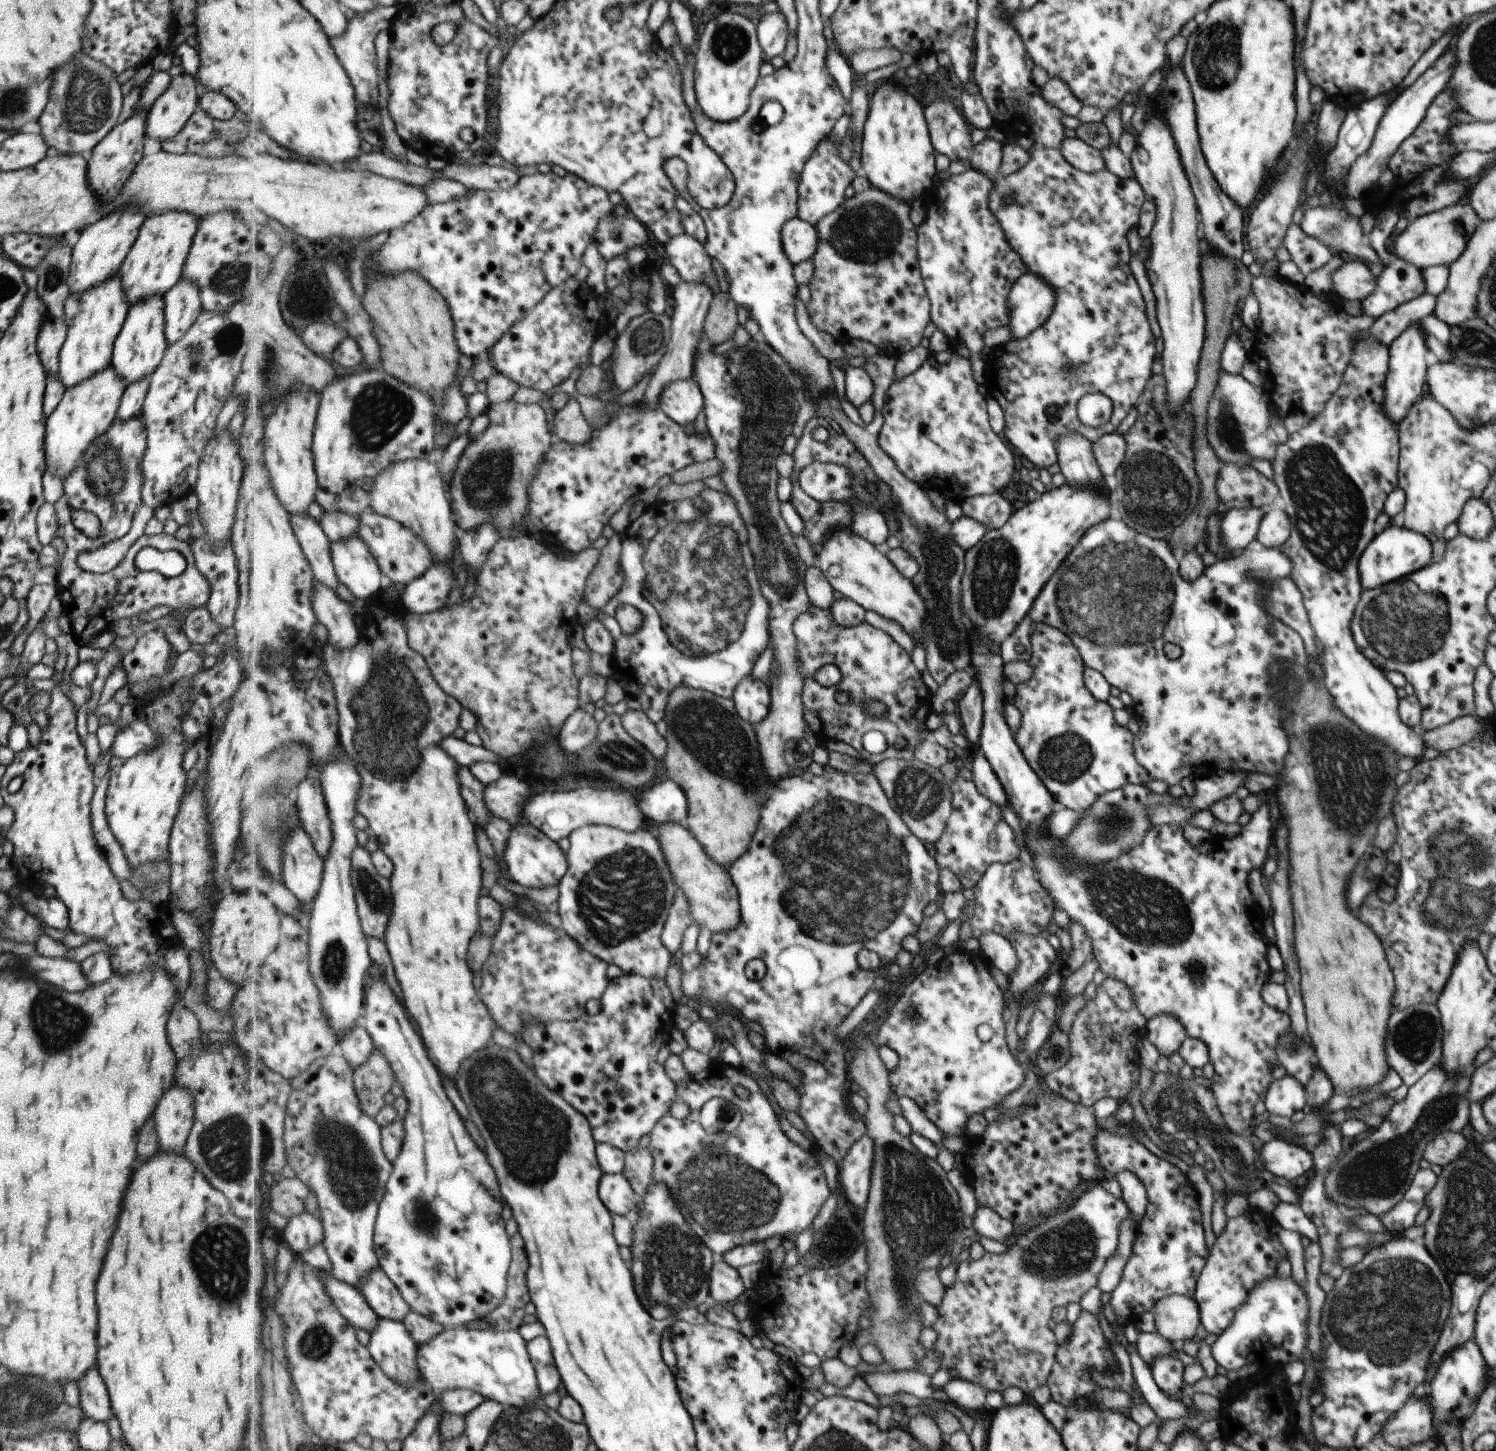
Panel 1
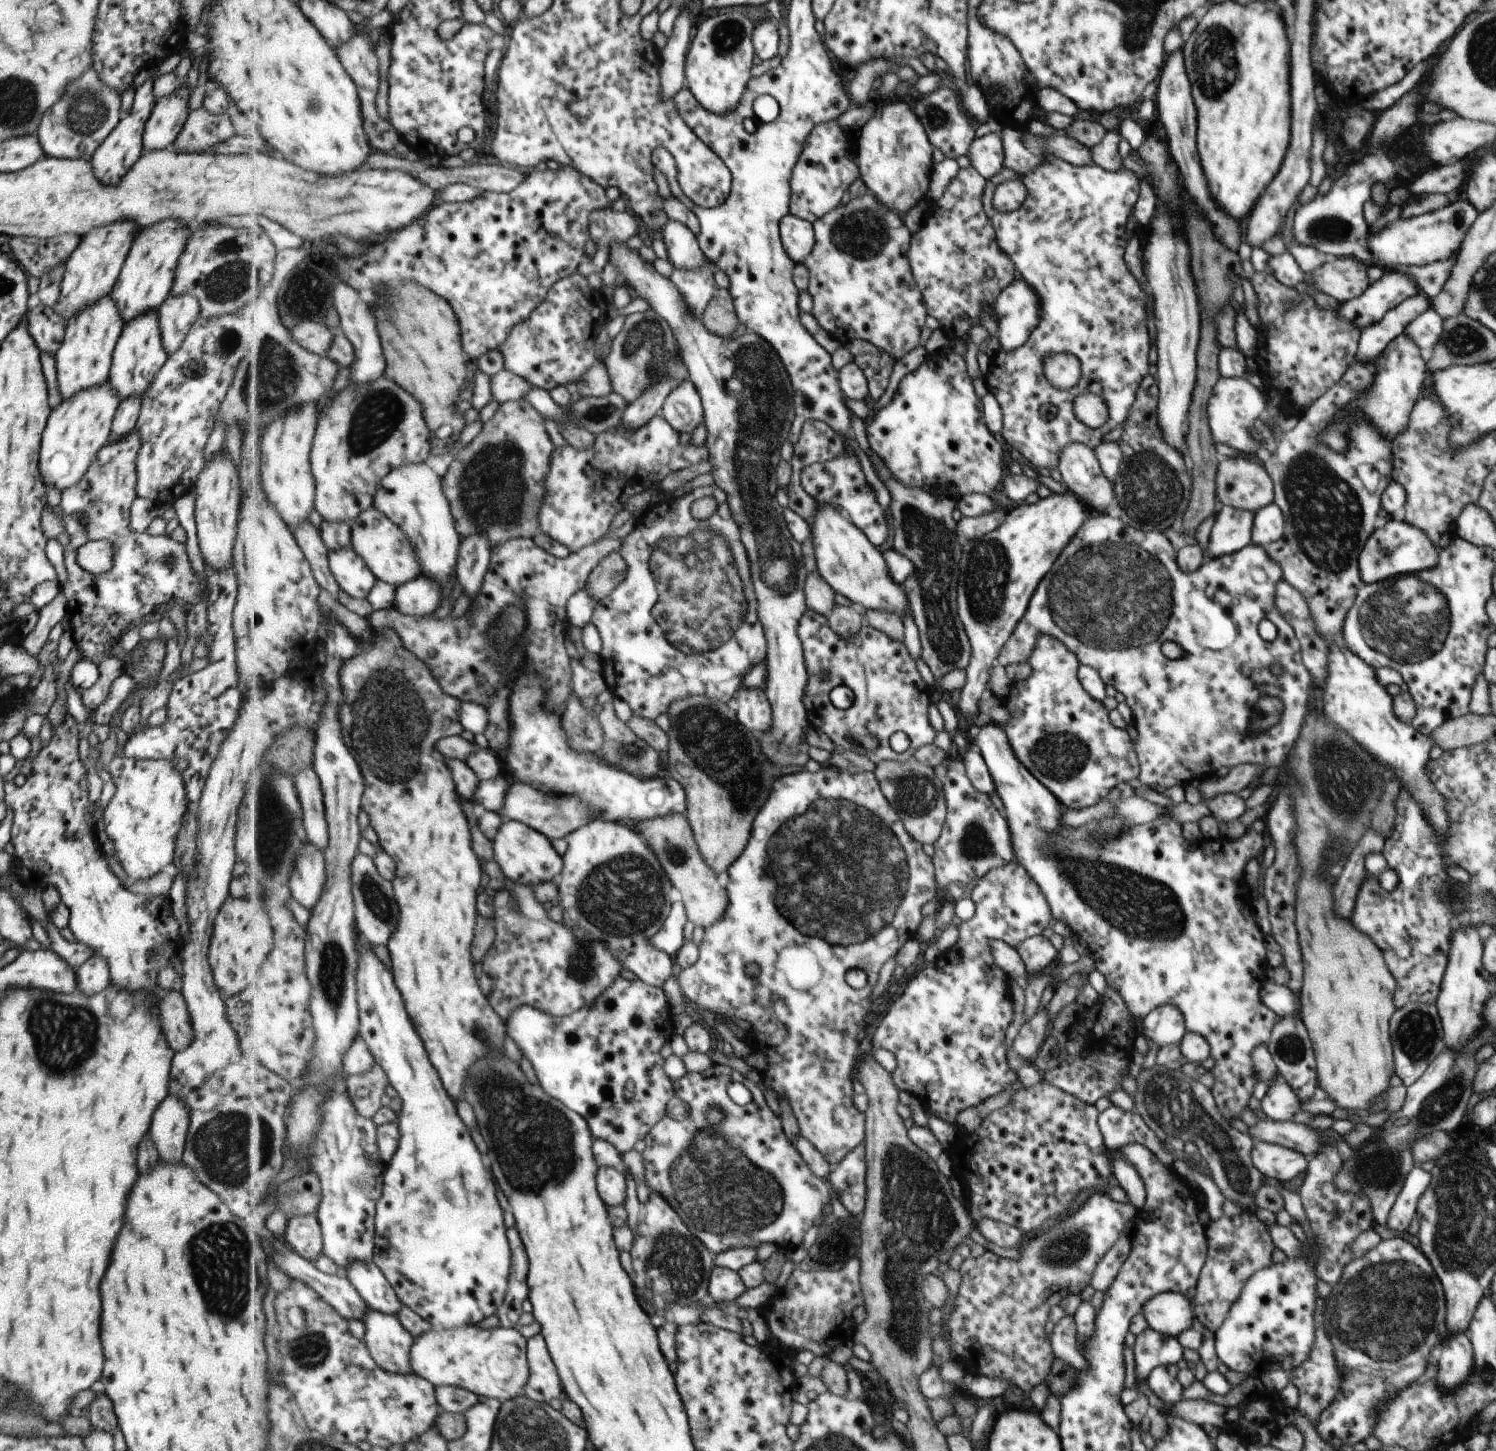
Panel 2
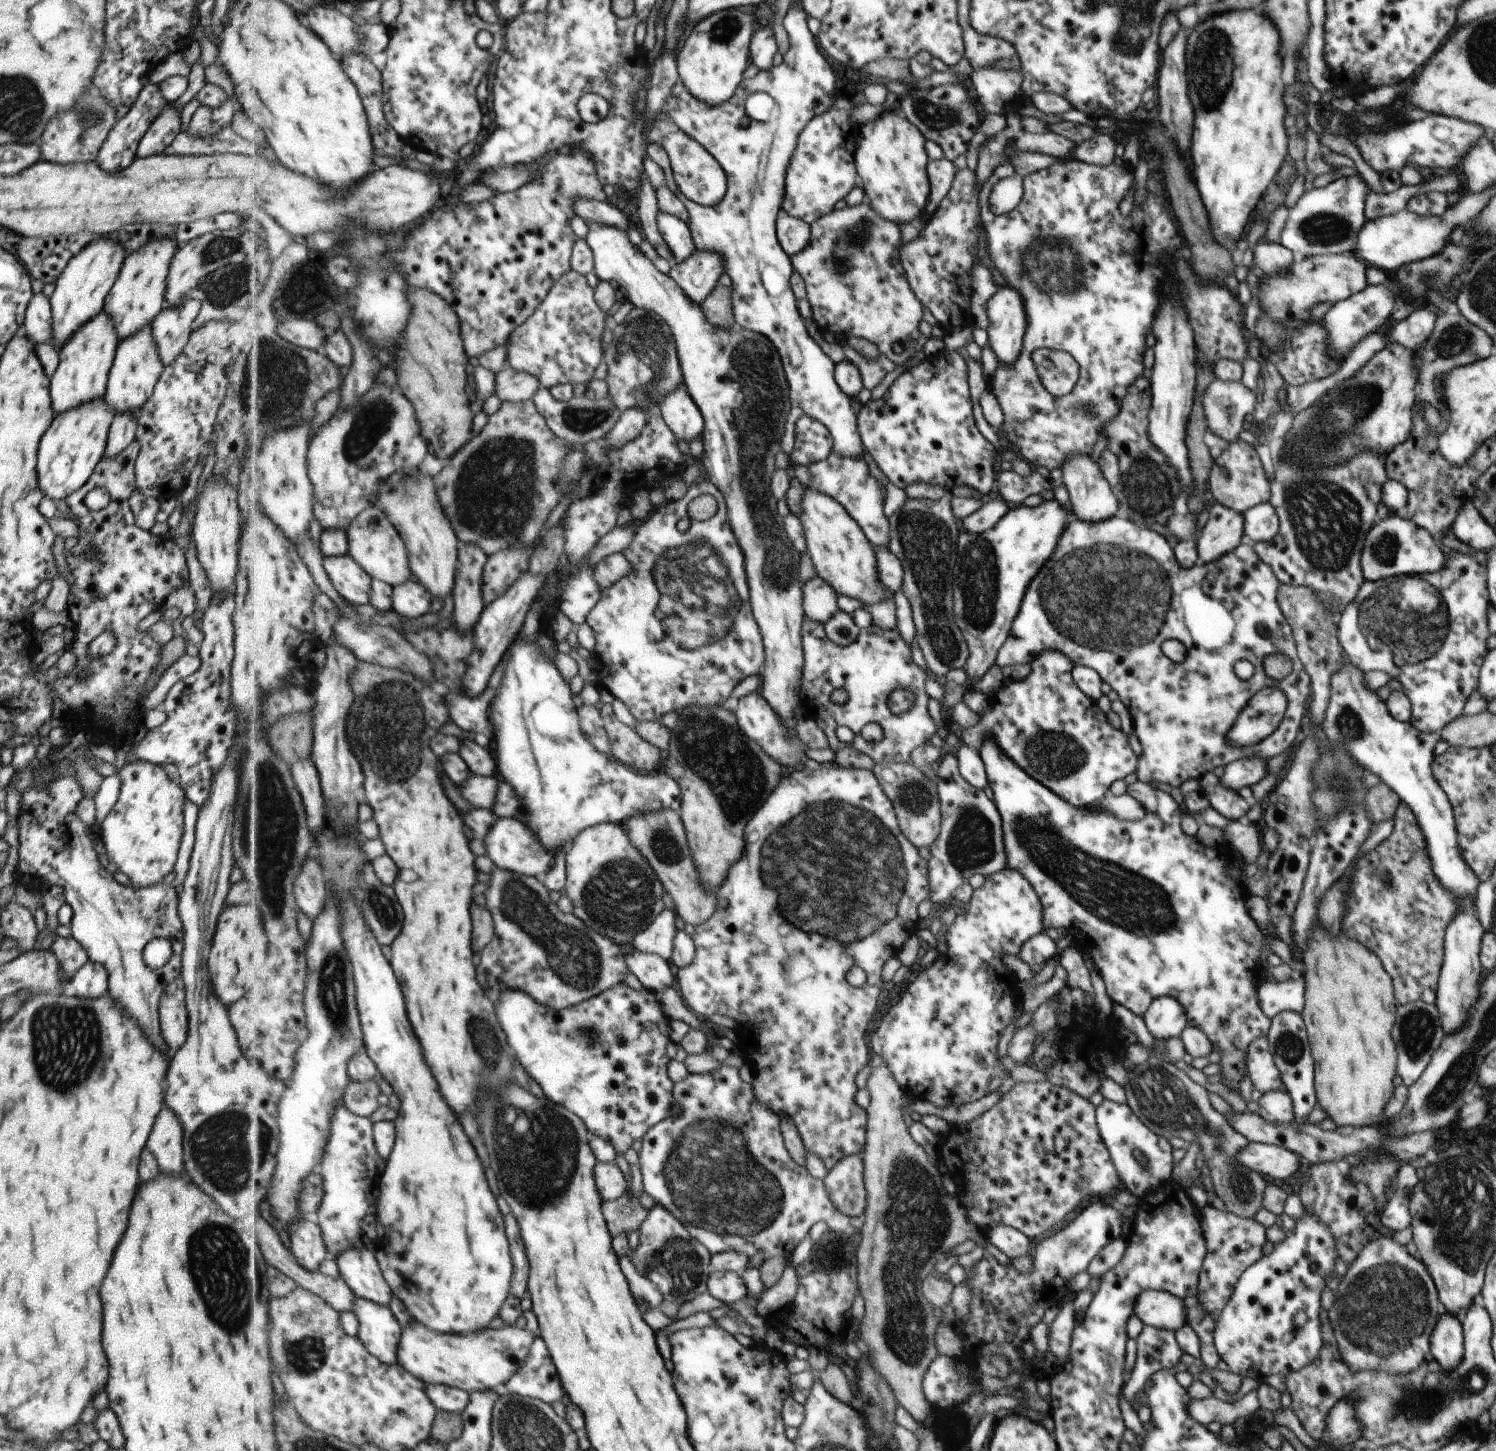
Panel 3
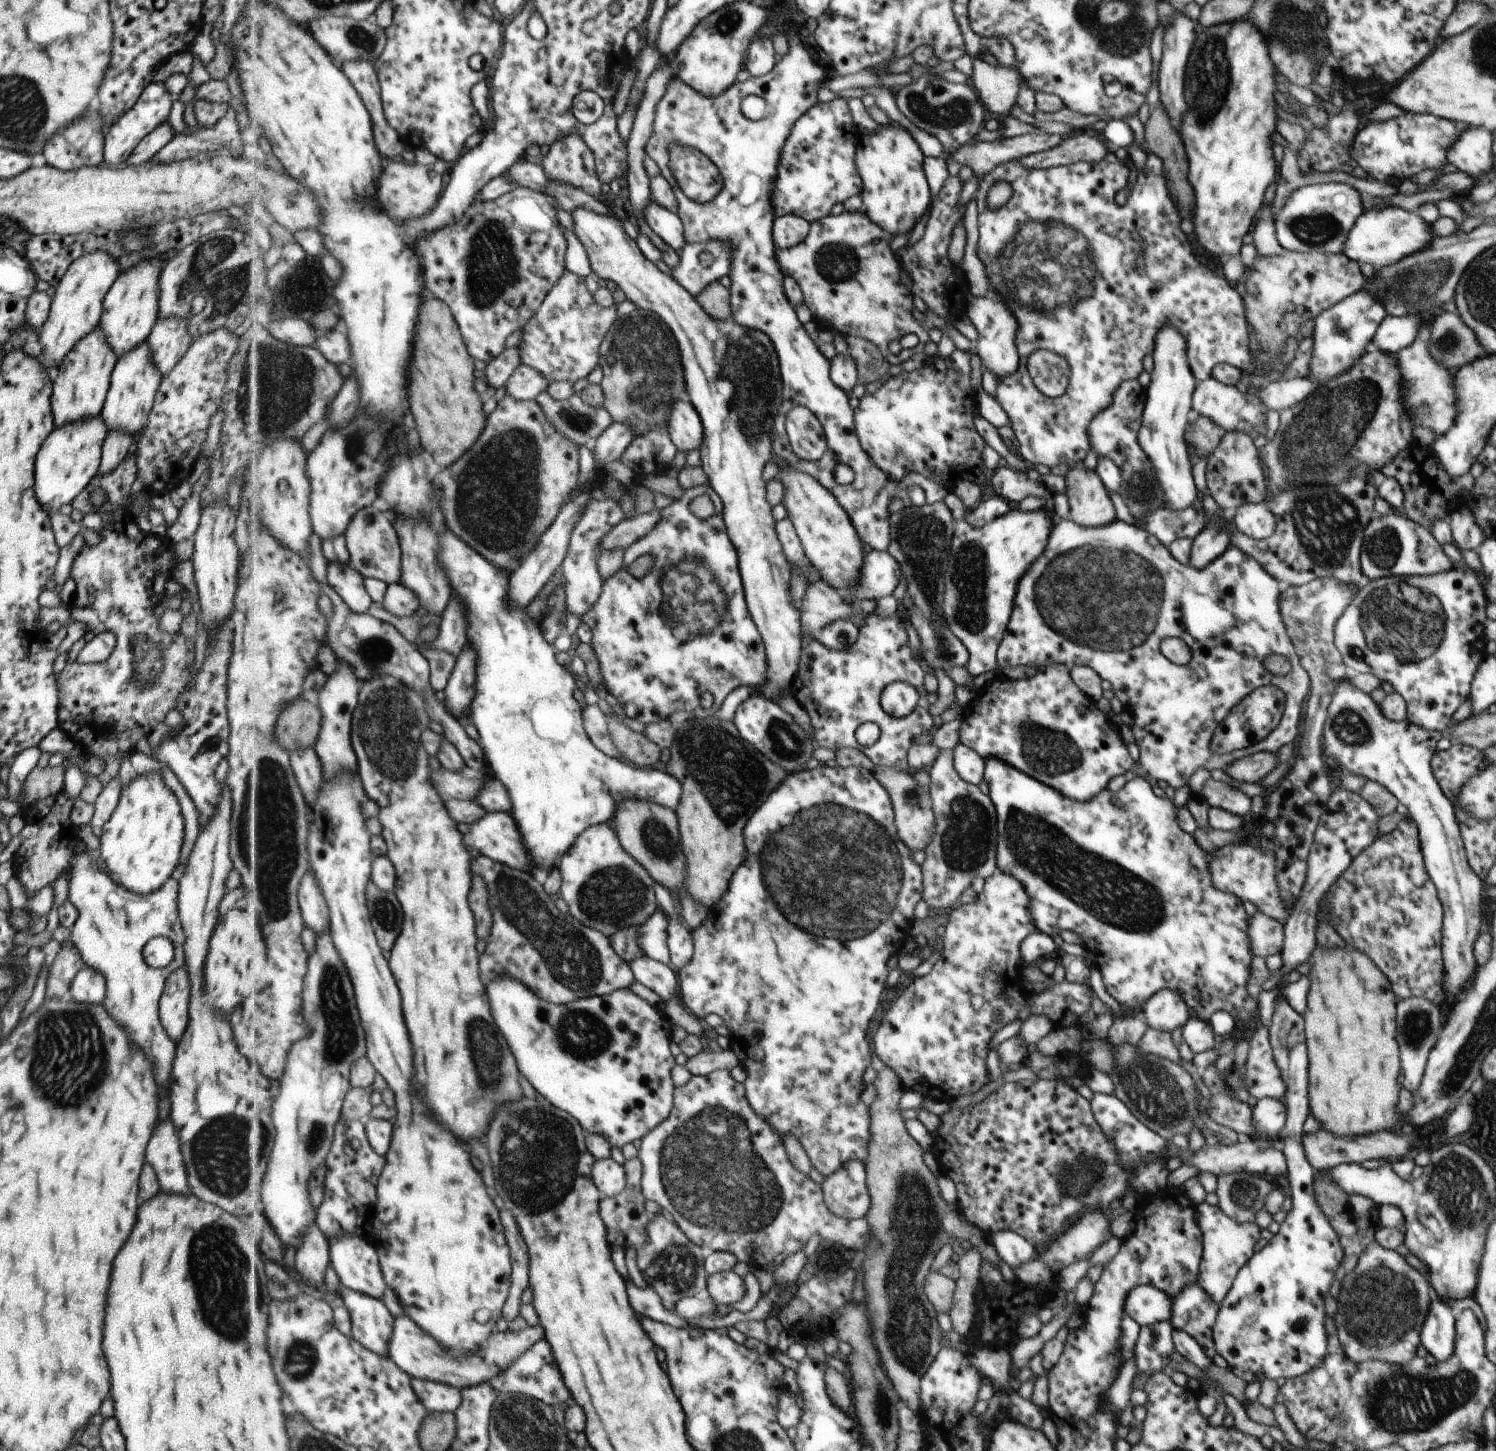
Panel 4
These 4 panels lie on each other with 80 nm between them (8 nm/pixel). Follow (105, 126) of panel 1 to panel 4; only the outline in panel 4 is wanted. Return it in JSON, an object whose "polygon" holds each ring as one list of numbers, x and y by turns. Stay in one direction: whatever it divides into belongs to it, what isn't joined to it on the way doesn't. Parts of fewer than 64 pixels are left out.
{"polygon":[[95,105,85,112,85,116,81,116,81,120,73,120,73,124,67,124,63,130,53,134,53,138,45,144,42,150,45,164,61,172,75,170,81,166,99,166,103,160,104,136,101,134,101,126,103,126,103,120]]}

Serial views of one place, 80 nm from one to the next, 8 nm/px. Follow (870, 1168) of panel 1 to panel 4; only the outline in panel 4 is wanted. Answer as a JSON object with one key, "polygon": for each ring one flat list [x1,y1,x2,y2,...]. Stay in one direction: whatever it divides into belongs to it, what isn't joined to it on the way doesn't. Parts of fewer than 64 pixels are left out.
{"polygon":[[851,1160,822,1182,825,1204,837,1217,863,1219,872,1208,868,1170,861,1160]]}

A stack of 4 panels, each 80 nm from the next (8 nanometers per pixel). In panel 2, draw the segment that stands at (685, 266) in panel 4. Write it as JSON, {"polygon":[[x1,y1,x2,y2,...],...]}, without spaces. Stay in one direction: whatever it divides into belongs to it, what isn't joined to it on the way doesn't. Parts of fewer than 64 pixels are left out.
{"polygon":[[709,260,703,268,688,270,676,269,670,278,682,292,684,300,687,301,688,308,696,314,697,317,704,315,712,298,716,295,715,280,713,279,713,270,709,266]]}

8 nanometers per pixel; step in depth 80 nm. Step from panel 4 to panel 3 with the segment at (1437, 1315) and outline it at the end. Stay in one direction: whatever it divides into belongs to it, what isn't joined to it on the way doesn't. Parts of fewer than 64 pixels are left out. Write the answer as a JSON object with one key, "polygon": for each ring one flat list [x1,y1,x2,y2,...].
{"polygon":[[1445,1312,1437,1319,1436,1326,1429,1335,1428,1345,1443,1373,1452,1371,1464,1356,1464,1335,1460,1320]]}

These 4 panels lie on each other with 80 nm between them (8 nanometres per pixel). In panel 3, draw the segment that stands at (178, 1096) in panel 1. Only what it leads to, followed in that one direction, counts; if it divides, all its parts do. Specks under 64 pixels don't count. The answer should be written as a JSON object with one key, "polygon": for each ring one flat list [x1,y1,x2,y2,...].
{"polygon":[[168,1106,161,1108,149,1132,147,1148,153,1152,159,1170,166,1175,183,1174,181,1136,177,1115]]}

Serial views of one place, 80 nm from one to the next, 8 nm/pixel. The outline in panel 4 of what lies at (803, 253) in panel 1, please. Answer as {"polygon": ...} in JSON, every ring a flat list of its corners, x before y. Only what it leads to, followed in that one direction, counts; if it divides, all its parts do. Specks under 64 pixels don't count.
{"polygon":[[779,216,773,224,773,240,778,248,794,248,809,236,812,224,799,216]]}

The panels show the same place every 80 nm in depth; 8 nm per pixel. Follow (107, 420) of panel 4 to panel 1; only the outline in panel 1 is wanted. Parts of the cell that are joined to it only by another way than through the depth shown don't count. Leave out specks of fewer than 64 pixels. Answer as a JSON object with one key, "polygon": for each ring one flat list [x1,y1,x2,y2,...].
{"polygon":[[149,295,128,306,122,327,112,344,110,365,126,385,149,375,162,359,168,345,164,337,163,301,161,295]]}

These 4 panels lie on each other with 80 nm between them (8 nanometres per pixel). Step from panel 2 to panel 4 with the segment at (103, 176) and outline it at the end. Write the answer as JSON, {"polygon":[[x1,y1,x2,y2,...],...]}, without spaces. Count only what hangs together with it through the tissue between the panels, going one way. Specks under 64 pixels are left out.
{"polygon":[[151,82,141,95,137,98,137,102,133,104,122,116,120,116,114,124,110,125,109,131,103,140,103,162,117,166,124,165,125,160,131,154,131,150,147,135,150,134,157,126,163,124,170,112,174,97,169,95,164,82]]}

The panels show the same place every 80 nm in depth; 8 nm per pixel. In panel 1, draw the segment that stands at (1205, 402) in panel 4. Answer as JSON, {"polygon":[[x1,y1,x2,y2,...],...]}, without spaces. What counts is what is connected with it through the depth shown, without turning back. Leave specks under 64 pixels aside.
{"polygon":[[1220,368,1215,388,1206,406,1204,437,1221,464,1227,463,1237,465,1238,467,1250,466,1249,462,1254,458,1269,462,1274,457,1277,446,1277,442,1273,442,1265,437,1267,436,1266,430,1269,430,1270,418,1270,406,1260,388,1245,380,1240,373,1231,374]]}

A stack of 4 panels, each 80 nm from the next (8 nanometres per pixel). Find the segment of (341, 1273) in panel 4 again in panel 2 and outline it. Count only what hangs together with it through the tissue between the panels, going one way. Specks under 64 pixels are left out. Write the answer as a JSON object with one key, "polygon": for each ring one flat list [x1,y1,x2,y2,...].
{"polygon":[[374,1260,353,1263,347,1270,347,1276,371,1309,397,1315,404,1307,396,1288]]}

